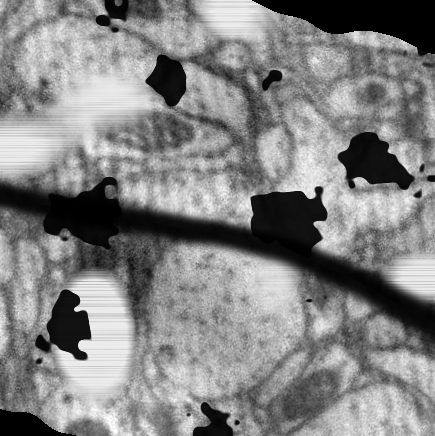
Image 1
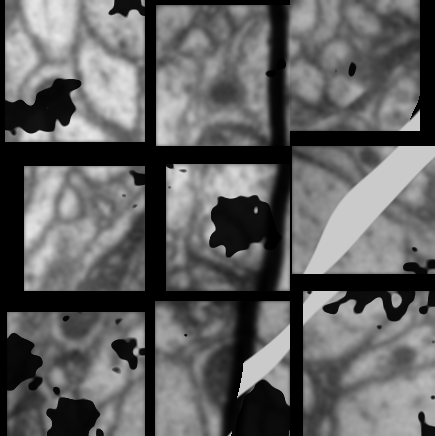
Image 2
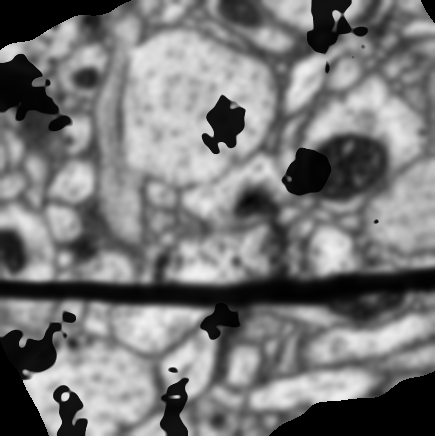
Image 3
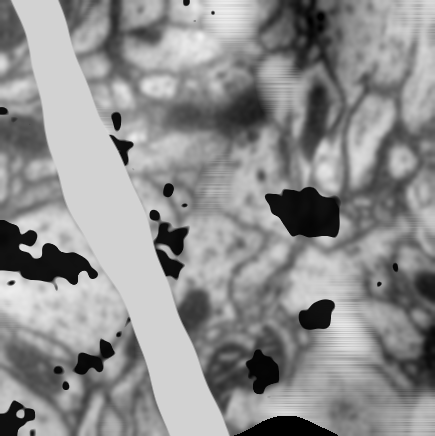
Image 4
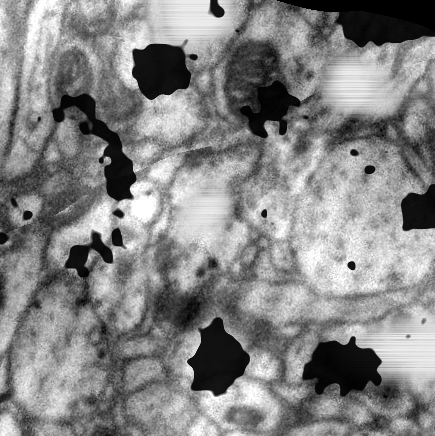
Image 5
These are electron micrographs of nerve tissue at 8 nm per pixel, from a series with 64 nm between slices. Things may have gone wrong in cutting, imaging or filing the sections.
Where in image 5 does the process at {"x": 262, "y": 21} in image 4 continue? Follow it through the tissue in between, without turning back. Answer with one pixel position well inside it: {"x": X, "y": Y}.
{"x": 165, "y": 411}

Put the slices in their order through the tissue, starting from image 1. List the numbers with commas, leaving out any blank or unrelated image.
1, 4, 5, 3, 2

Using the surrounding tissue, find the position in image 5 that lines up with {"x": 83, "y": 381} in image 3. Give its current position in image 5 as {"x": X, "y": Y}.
{"x": 63, "y": 365}

